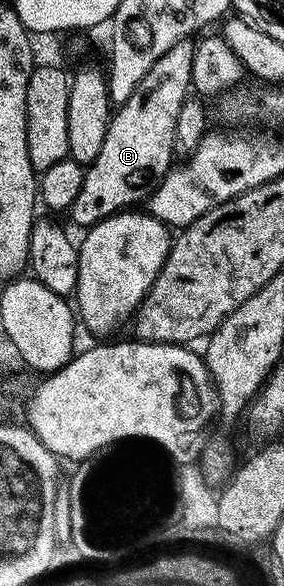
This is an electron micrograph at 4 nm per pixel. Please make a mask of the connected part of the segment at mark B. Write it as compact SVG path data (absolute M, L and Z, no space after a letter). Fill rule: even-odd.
M189 39L175 42L143 75L131 99L110 116L107 135L99 155L85 169L83 187L75 195L67 216L80 227L97 224L113 213L128 210L157 188L175 161L173 144L177 138L179 107L190 94L193 83L191 63L194 42Z

